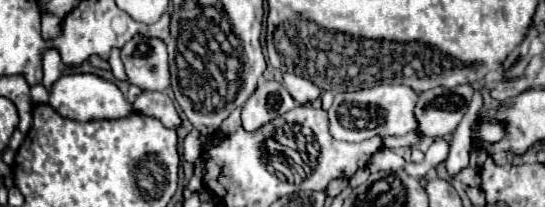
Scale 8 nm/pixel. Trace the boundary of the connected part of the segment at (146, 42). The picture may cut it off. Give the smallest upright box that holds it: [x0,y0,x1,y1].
[121,37,169,91]

